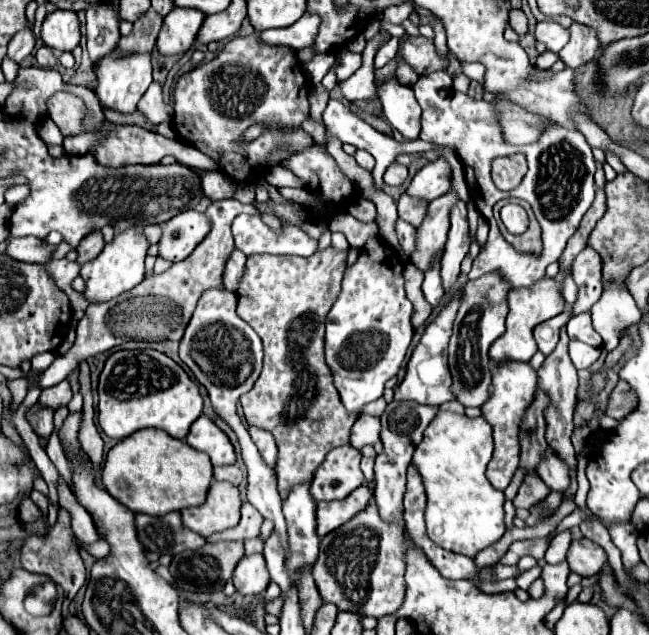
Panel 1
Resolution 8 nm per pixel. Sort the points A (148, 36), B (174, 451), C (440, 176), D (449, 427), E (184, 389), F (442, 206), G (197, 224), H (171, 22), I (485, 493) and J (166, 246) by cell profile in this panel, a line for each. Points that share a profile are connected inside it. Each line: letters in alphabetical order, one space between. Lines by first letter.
A
B
C
D I
E
F
G J
H

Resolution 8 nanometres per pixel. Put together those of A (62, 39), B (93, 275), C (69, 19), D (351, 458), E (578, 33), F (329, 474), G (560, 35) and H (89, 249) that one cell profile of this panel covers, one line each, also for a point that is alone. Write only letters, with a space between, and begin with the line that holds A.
A C
B
D F
E
G
H

